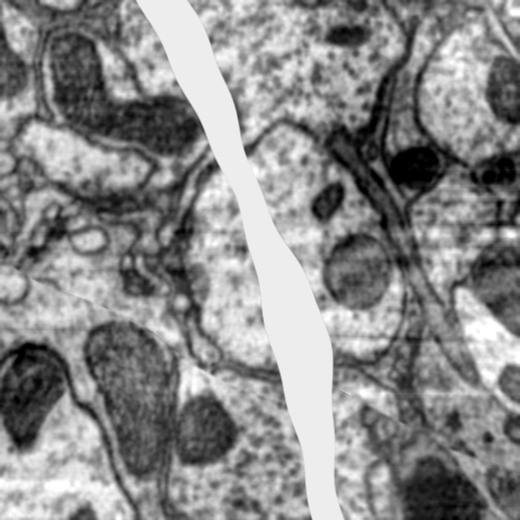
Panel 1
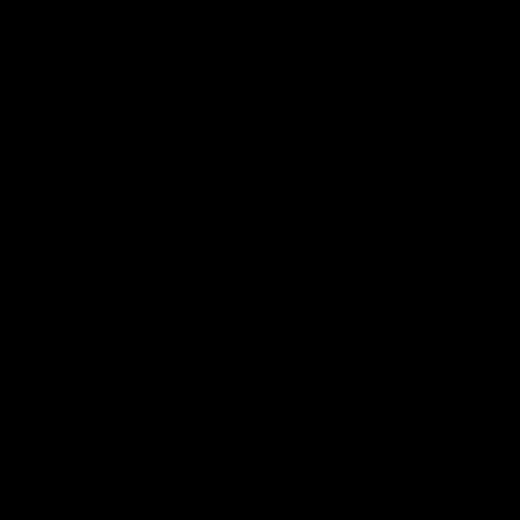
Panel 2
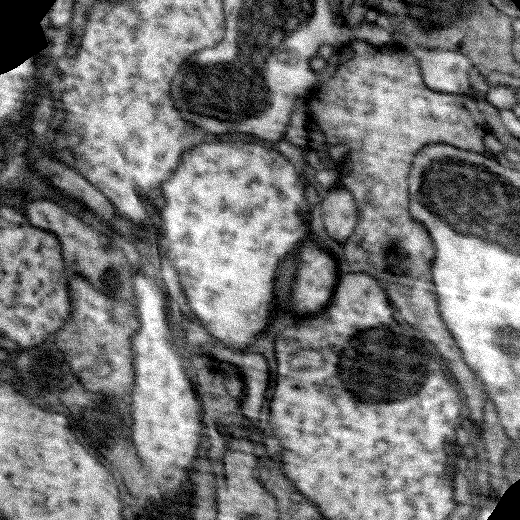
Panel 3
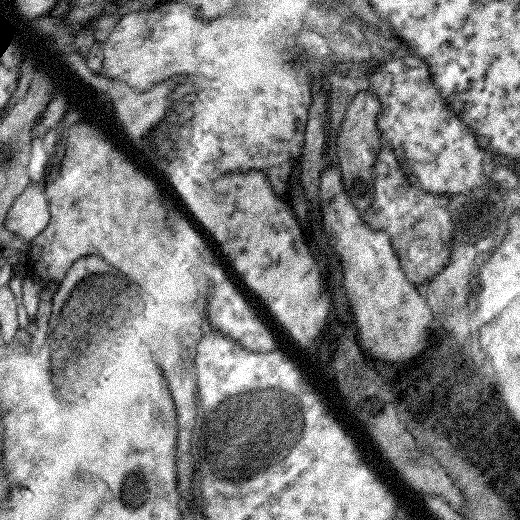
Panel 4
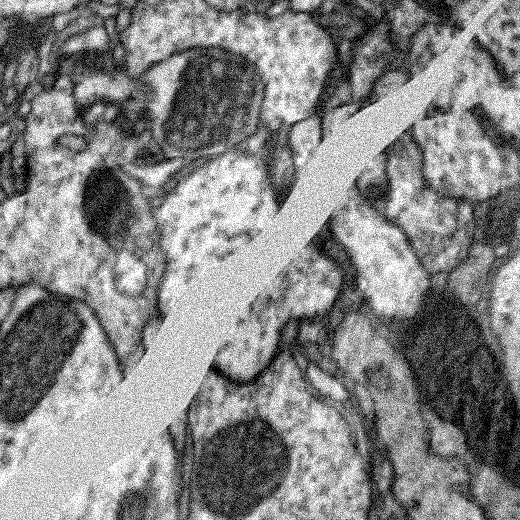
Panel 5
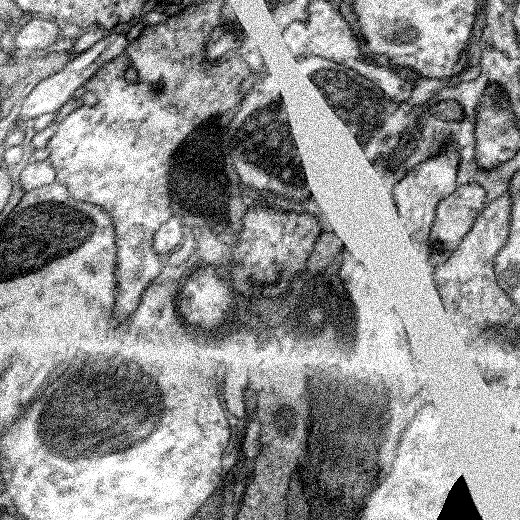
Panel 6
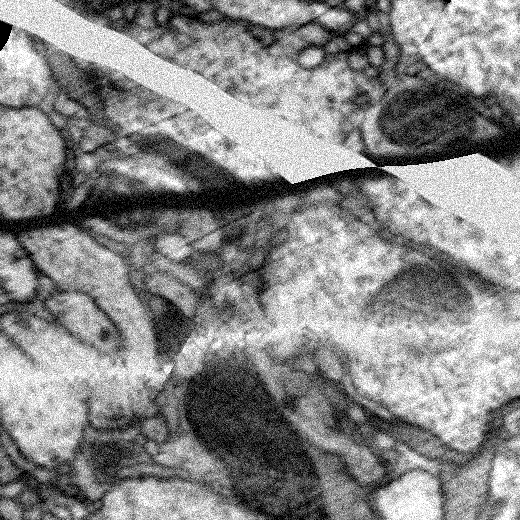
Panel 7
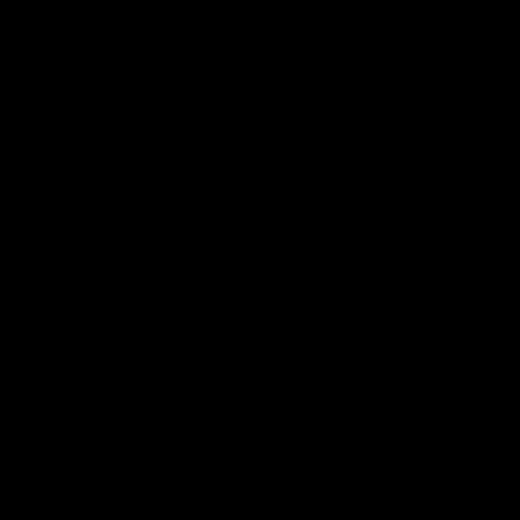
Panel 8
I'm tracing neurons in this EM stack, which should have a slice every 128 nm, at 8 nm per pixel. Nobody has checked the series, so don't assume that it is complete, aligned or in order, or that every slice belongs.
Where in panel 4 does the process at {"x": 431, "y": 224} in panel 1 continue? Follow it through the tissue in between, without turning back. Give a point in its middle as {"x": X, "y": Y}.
{"x": 405, "y": 213}

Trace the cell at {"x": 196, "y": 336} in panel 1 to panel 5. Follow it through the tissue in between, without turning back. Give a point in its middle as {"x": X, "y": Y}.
{"x": 129, "y": 275}

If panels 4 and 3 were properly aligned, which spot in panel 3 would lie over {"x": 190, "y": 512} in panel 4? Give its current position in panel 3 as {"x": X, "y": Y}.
{"x": 473, "y": 387}

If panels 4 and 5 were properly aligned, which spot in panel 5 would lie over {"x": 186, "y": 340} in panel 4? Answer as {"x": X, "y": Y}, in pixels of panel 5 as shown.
{"x": 138, "y": 334}

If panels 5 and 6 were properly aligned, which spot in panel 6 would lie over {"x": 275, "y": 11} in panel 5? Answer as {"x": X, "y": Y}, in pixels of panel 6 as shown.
{"x": 425, "y": 70}

